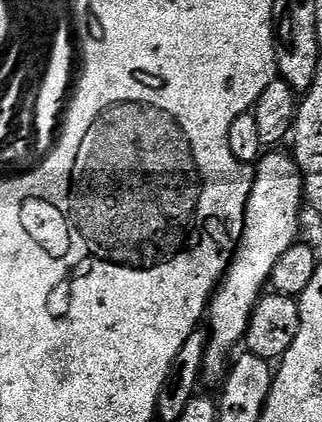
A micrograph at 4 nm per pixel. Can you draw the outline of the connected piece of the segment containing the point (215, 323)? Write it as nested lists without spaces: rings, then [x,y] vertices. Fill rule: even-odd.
[[[280,150],[269,151],[255,165],[252,189],[248,195],[248,205],[244,211],[244,225],[238,233],[238,239],[235,241],[228,270],[219,281],[218,287],[212,292],[210,303],[206,308],[206,325],[208,324],[209,329],[207,328],[208,348],[204,351],[204,366],[202,369],[202,376],[205,381],[216,379],[216,381],[219,381],[225,375],[226,361],[229,359],[228,351],[239,340],[241,343],[247,337],[248,320],[252,316],[252,309],[260,301],[278,258],[292,244],[297,243],[299,236],[296,235],[300,232],[300,204],[302,205],[303,200],[304,177],[301,176],[299,168],[296,167],[295,159],[291,155],[283,156]]]

